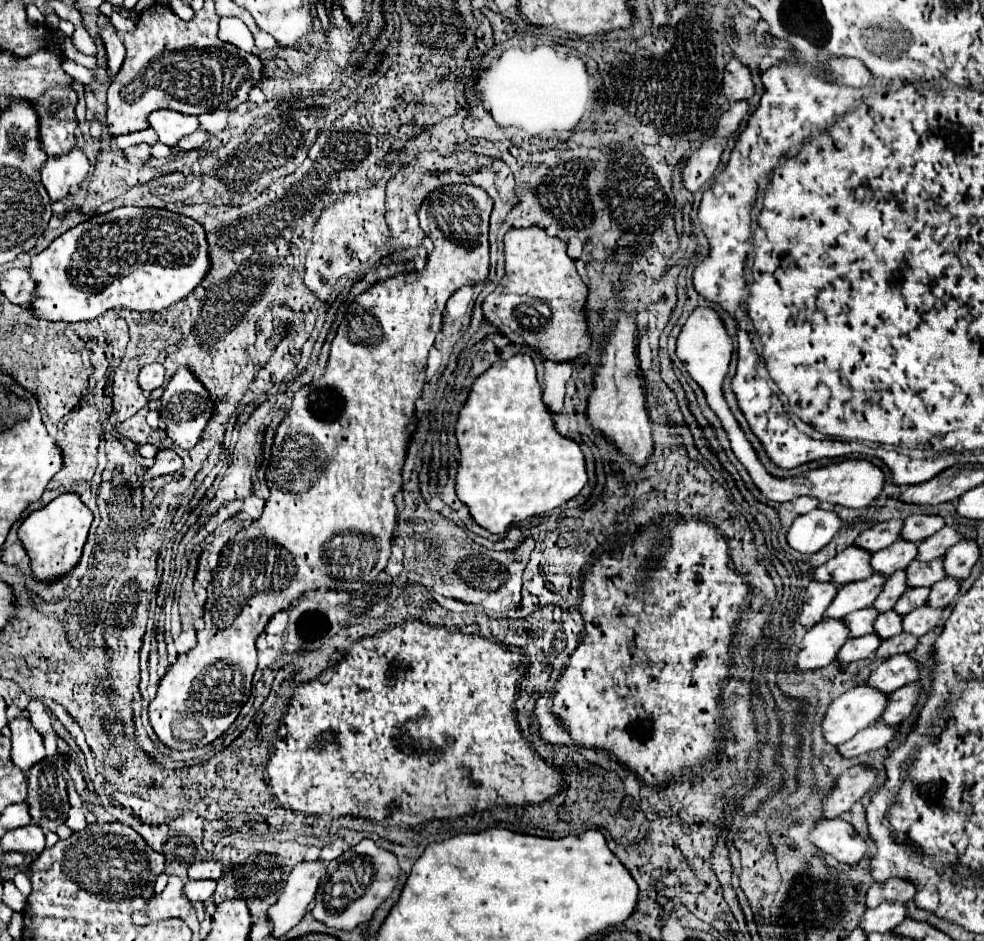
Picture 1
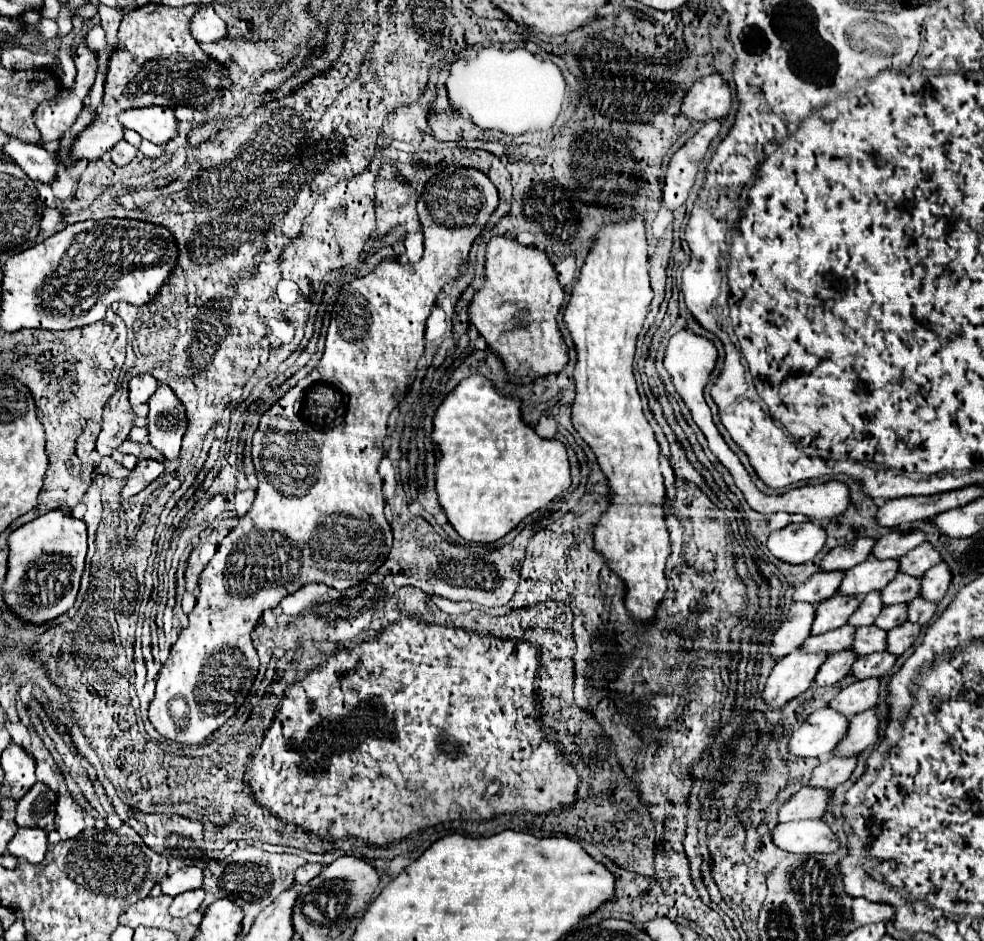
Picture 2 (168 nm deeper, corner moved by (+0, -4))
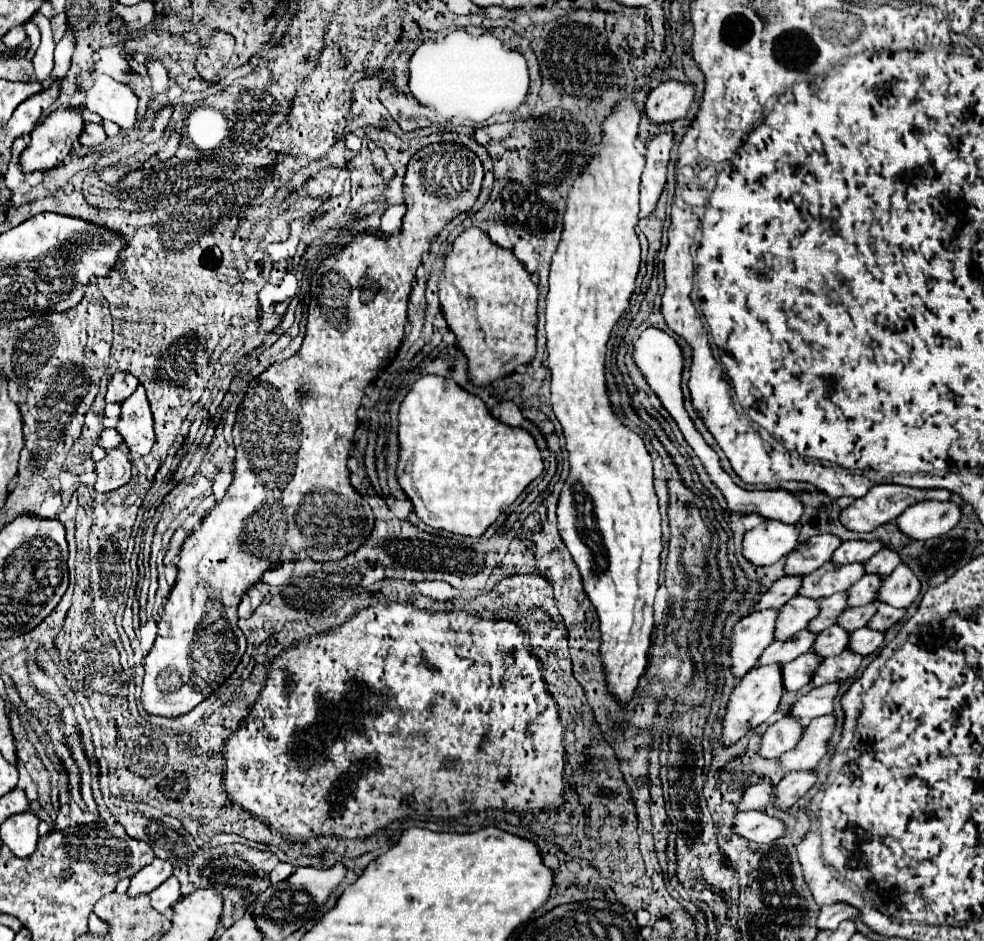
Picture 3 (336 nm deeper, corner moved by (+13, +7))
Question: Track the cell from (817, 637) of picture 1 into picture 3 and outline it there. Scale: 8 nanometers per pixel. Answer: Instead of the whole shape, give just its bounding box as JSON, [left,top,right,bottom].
[721,665,783,747]

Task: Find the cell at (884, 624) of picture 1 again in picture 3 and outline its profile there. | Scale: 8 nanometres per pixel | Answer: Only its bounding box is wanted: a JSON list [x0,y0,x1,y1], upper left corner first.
[811,625,849,657]

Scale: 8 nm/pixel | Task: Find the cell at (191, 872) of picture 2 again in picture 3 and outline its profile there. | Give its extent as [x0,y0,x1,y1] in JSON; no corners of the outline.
[127,859,173,897]

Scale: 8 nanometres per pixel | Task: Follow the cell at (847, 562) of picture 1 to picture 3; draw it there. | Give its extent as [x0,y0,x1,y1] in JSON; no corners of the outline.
[751,577,801,611]

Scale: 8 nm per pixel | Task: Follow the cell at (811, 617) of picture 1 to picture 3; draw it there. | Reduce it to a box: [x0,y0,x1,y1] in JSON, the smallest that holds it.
[729,611,777,679]

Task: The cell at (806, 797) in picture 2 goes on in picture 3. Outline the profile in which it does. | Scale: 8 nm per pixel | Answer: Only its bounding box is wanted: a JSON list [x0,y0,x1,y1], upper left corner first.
[737,781,773,811]

